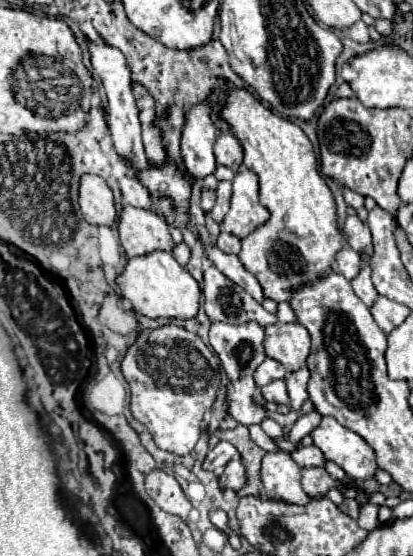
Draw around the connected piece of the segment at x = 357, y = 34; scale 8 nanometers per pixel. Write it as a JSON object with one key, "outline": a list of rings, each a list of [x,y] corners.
{"outline":[[[362,20],[354,22],[346,32],[348,32],[348,36],[350,36],[354,42],[362,42],[362,44],[366,44],[366,42],[370,40],[370,36],[368,36],[368,26],[366,26]]]}

